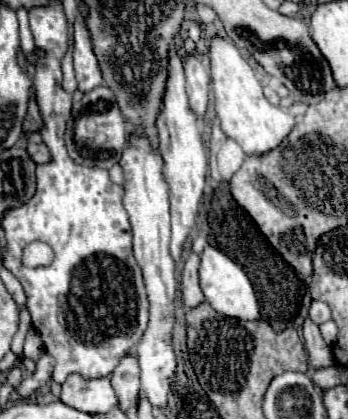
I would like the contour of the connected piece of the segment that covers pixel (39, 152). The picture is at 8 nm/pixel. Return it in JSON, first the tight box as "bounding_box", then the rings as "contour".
{"bounding_box":[26,143,50,163],"contour":[[[28,143],[26,145],[26,151],[28,151],[28,155],[32,157],[34,163],[48,163],[50,161],[50,151],[48,151],[48,147],[44,143],[42,145]]]}

